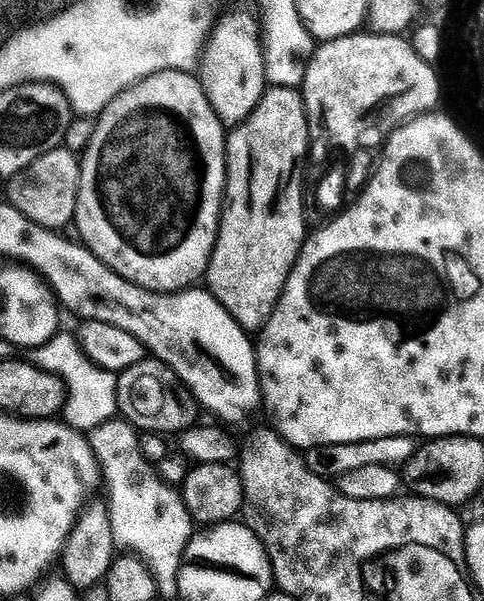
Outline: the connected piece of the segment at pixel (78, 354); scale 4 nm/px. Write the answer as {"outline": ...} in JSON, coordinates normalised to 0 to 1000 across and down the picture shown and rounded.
{"outline":[[[132,551],[120,552],[89,576],[66,579],[60,591],[70,609],[120,624],[134,634],[136,669],[130,697],[143,709],[180,720],[244,689],[240,622],[188,602],[153,556],[147,559]]]}

